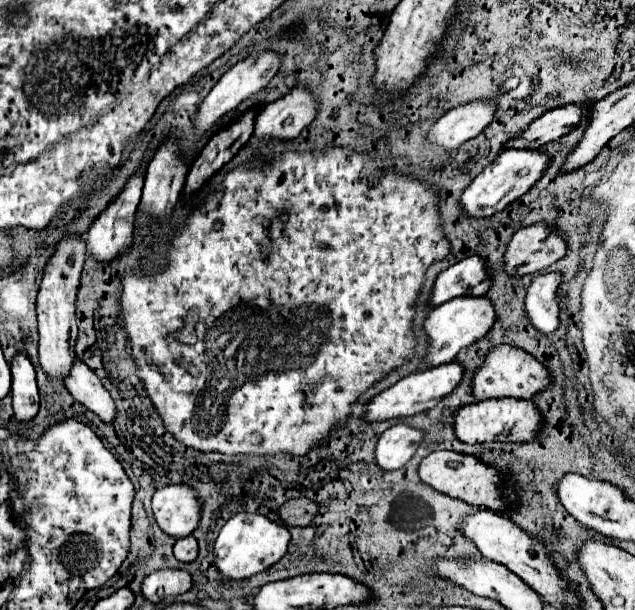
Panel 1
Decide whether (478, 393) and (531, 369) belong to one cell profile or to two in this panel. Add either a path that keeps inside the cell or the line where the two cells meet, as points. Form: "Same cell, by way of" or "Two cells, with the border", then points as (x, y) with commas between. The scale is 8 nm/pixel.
Same cell, by way of (479, 387), (495, 388)

